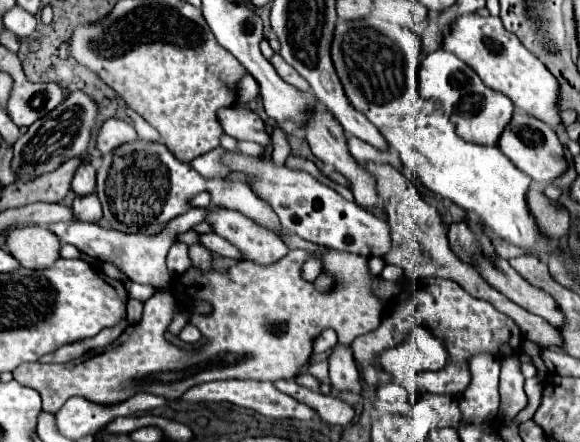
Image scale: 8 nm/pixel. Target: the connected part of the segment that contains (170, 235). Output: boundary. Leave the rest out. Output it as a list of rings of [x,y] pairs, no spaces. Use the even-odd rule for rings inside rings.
[[[212,206],[212,208],[190,208],[188,214],[182,214],[182,216],[170,220],[158,234],[124,234],[124,232],[118,232],[118,230],[108,230],[104,226],[86,224],[86,222],[72,222],[72,226],[68,226],[66,222],[58,222],[58,224],[50,224],[50,230],[60,238],[60,242],[68,242],[68,244],[80,248],[84,254],[88,254],[92,258],[112,262],[130,280],[134,280],[138,284],[162,288],[162,286],[170,284],[170,274],[168,274],[168,268],[166,268],[166,254],[168,254],[170,246],[178,240],[180,234],[194,228],[212,210],[216,210],[216,206]]]

